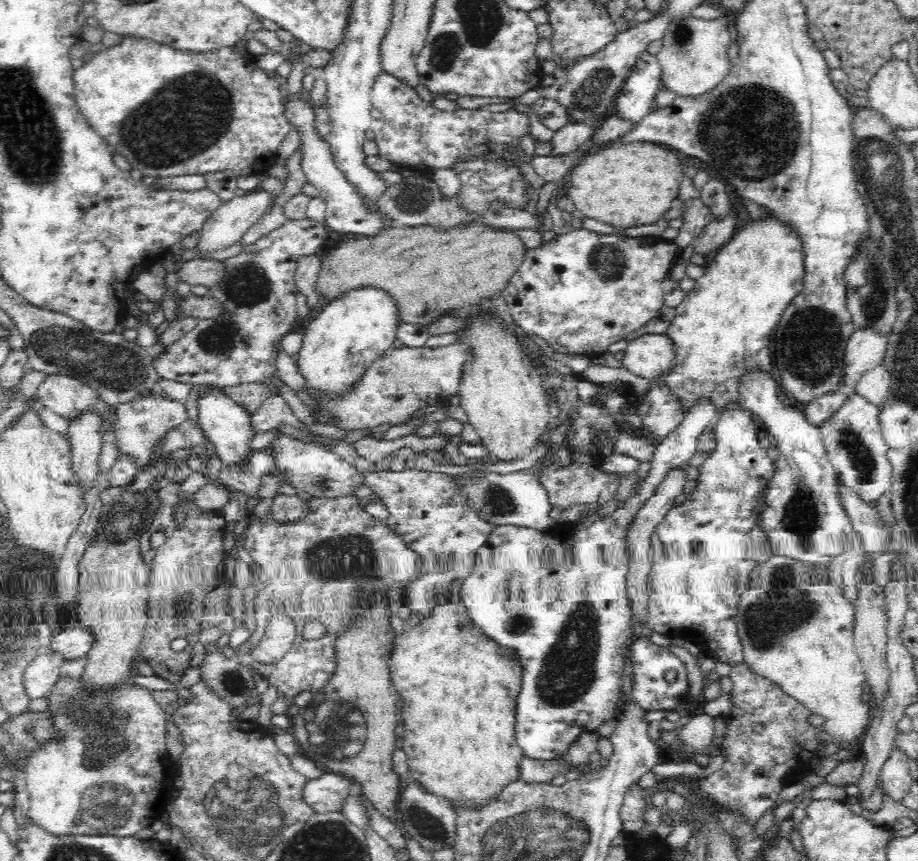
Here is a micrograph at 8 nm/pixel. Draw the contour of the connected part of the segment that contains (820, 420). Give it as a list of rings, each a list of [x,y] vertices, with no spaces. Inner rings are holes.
[[[844,386],[833,393],[823,394],[806,405],[803,411],[804,417],[812,426],[819,427],[832,418],[854,393],[855,387]]]

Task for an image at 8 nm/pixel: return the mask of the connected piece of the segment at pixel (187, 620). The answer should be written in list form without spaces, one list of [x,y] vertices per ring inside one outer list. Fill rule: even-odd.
[[[171,482],[157,491],[158,508],[152,516],[152,522],[146,526],[138,540],[142,561],[149,568],[149,596],[146,600],[145,634],[137,654],[150,665],[154,675],[170,684],[178,684],[189,668],[192,646],[199,642],[206,595],[224,583],[224,558],[227,554],[222,540],[230,528],[221,513],[201,511],[192,503],[186,504],[182,526],[175,524],[174,508],[179,501],[176,493],[178,486],[179,483]],[[160,530],[163,531],[165,541],[159,547],[152,548],[150,538]],[[175,638],[186,638],[188,641],[188,646],[182,652],[172,650],[171,643]]]

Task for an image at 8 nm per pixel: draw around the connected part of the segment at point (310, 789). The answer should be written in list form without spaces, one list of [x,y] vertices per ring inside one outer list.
[[[325,772],[319,778],[307,780],[302,788],[302,799],[316,814],[340,813],[343,810],[345,800],[351,793],[351,784],[352,780],[345,776]]]

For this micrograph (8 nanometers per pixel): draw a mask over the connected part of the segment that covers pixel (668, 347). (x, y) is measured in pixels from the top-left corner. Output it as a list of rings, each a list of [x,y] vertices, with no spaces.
[[[646,333],[632,339],[622,358],[624,367],[649,381],[664,374],[672,362],[674,347],[666,334]]]

